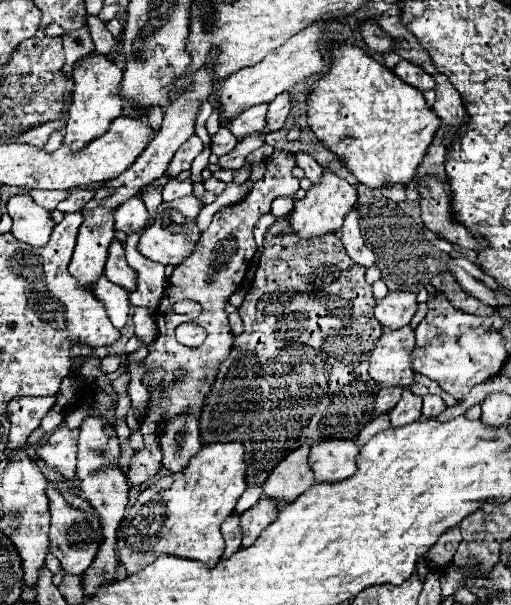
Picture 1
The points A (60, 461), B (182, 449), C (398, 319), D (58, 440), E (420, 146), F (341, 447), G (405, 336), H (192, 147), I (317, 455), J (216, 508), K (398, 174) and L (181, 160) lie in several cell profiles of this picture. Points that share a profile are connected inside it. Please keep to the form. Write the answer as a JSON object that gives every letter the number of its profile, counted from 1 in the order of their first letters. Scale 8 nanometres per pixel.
{"A":1,"B":2,"C":3,"D":1,"E":4,"F":5,"G":6,"H":7,"I":5,"J":8,"K":4,"L":7}

